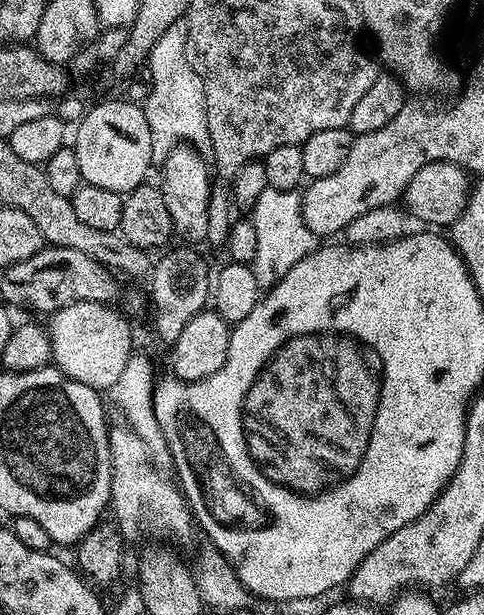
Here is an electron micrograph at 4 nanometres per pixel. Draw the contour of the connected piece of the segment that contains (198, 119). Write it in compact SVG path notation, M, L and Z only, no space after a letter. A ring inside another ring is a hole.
M185 19L174 22L156 42L146 65L147 72L150 72L150 92L142 107L152 137L151 161L158 166L162 165L171 151L181 144L192 145L200 152L209 151L210 148L207 100L204 97L204 90L200 90L196 84L196 76L190 74L184 49L184 41L187 40Z

